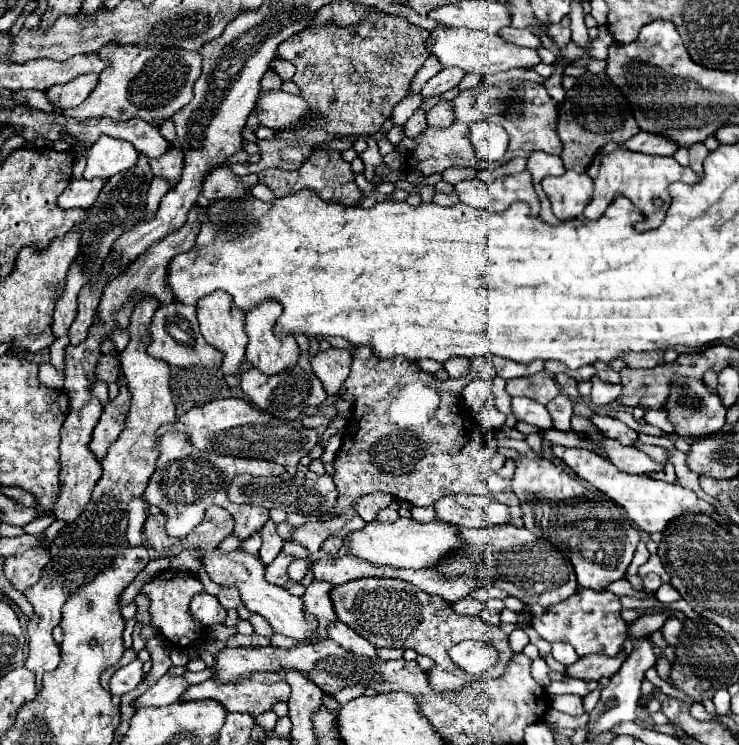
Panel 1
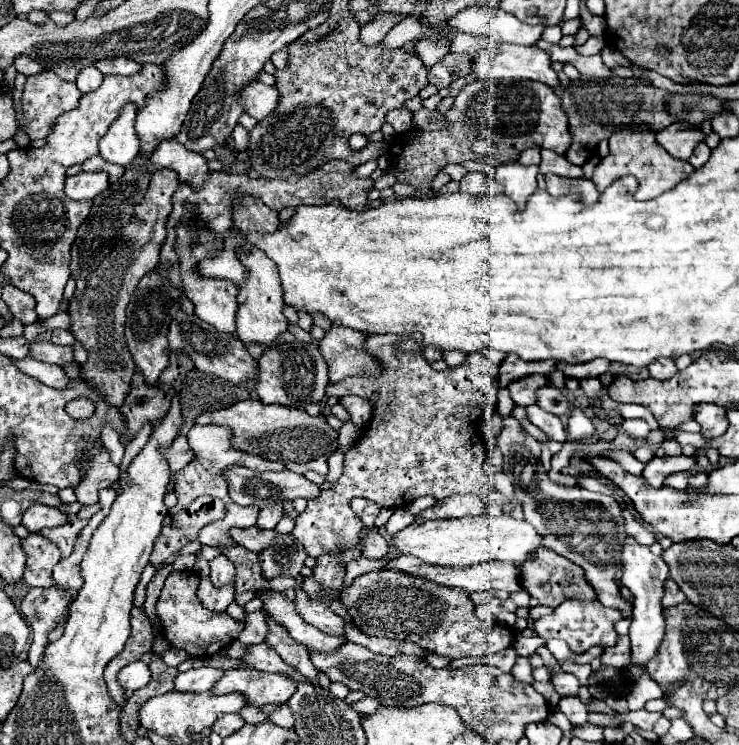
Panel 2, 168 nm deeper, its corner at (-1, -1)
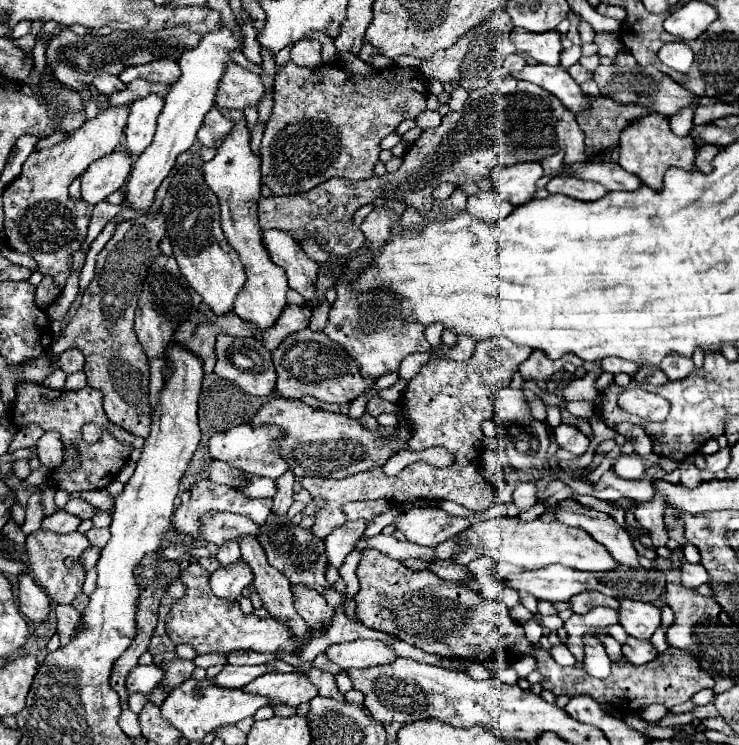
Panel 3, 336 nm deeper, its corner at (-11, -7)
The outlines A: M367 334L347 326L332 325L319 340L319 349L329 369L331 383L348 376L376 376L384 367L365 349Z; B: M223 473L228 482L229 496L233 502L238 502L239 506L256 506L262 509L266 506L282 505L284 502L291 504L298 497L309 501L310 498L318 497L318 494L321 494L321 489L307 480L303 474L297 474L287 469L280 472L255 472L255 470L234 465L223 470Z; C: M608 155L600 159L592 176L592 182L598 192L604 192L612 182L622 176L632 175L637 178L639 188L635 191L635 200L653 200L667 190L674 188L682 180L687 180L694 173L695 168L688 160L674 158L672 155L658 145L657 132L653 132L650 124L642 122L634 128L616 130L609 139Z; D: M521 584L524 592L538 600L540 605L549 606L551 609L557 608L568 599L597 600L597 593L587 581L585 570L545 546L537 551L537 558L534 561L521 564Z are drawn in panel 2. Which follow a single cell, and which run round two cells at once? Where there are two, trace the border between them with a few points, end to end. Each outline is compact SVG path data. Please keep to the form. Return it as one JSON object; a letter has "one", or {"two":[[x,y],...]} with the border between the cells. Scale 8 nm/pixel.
{"A":"one","B":"one","C":"one","D":"one"}

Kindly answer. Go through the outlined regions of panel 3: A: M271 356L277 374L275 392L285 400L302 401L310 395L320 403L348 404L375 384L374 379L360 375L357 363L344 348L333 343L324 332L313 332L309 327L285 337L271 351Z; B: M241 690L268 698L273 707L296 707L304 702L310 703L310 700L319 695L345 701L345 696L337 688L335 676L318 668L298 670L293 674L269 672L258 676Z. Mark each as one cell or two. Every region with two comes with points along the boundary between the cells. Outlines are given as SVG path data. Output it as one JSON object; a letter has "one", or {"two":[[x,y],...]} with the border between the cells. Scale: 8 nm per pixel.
{"A":"one","B":{"two":[[296,672],[301,673],[317,689],[318,695]]}}

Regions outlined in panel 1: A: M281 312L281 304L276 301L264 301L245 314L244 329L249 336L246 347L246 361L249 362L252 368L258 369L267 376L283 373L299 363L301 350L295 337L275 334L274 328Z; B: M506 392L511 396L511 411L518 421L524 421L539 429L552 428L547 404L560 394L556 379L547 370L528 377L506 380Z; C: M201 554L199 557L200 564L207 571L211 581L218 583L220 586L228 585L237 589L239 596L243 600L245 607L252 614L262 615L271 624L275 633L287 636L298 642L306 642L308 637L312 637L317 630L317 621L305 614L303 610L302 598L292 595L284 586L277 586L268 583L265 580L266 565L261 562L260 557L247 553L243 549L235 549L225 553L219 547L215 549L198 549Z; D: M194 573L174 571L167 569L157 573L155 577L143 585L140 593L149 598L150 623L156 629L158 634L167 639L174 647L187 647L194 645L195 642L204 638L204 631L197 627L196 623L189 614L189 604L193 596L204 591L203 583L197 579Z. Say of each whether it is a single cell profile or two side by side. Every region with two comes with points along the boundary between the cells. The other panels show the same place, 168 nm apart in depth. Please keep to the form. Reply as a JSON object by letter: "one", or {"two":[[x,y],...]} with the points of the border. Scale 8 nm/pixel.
{"A":"one","B":{"two":[[511,397],[528,396],[546,405]]},"C":"one","D":"one"}

